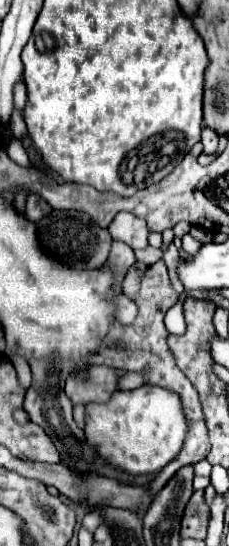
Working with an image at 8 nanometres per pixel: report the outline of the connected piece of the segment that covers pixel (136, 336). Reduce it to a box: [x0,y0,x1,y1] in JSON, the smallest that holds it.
[89,260,211,497]

